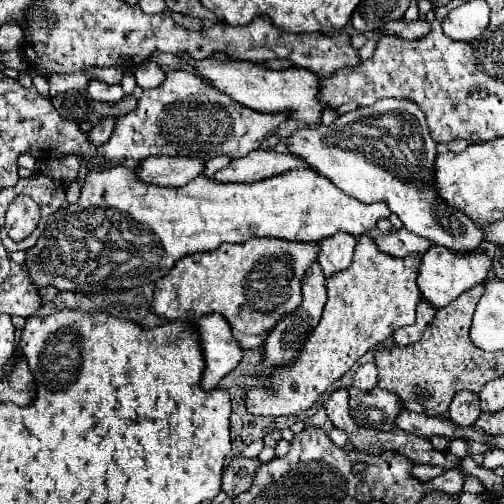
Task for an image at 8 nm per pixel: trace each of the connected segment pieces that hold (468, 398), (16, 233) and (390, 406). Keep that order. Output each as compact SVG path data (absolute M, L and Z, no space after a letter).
M459 391L451 401L449 413L451 413L451 421L455 425L459 425L459 427L473 425L481 415L479 397L475 393L471 393L471 391Z
M19 195L5 213L5 231L13 241L23 241L35 231L39 219L41 219L39 205L31 197Z
M349 387L349 411L357 425L375 431L391 431L401 409L403 403L399 401L399 397L395 397L395 393L389 393L379 387L371 391Z

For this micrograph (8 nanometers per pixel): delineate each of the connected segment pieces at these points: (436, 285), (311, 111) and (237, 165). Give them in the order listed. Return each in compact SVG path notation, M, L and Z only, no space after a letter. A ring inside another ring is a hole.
M431 245L427 253L421 257L417 285L423 299L435 309L441 309L451 301L455 301L461 293L469 291L473 285L481 283L487 277L489 269L491 269L491 261L487 253L471 253L471 257L459 257L459 253L451 253L449 249L443 249L439 245Z
M203 59L203 61L193 61L193 69L205 83L227 93L233 101L253 111L261 111L261 113L291 111L291 117L297 119L301 125L315 125L321 117L321 111L325 109L323 105L319 105L319 101L315 101L315 93L319 93L319 79L315 77L315 73L301 67L271 71L261 63L253 63L253 61Z
M255 149L253 153L233 159L227 169L221 169L213 175L219 183L255 183L261 179L269 179L275 175L281 175L283 171L291 169L303 169L303 161L297 157L291 157L287 153L275 153L265 149Z

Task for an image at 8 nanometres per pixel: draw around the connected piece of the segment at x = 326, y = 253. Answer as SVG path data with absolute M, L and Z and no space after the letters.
M337 233L335 237L327 237L327 241L321 241L317 261L321 263L325 277L331 277L351 265L355 243L357 239L349 233Z

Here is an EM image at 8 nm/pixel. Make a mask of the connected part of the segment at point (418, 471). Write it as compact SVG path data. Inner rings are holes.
M415 465L411 469L411 477L415 477L421 483L427 483L427 481L431 481L433 477L437 477L441 473L445 473L443 467L431 467L431 465Z

